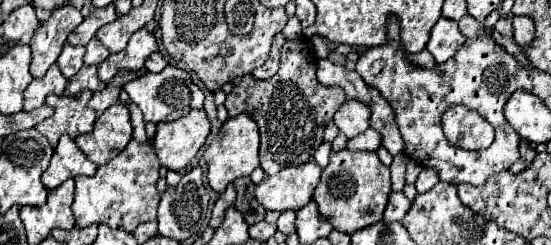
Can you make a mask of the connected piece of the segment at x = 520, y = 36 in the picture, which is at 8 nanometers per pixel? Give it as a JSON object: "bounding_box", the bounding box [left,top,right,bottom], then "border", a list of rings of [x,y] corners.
{"bounding_box":[513,16,535,50],"border":[[[515,16],[513,18],[513,38],[515,38],[515,44],[523,50],[527,46],[531,46],[531,42],[535,40],[535,22],[533,22],[533,18]]]}

